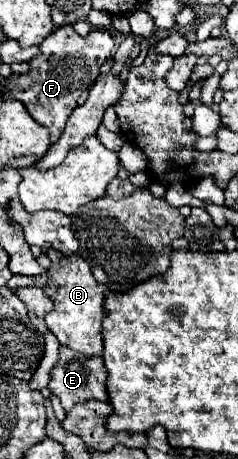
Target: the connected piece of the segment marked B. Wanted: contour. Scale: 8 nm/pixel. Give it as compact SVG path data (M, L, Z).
M50 248L48 258L52 260L48 268L48 282L44 292L54 302L52 312L46 314L48 330L60 340L60 344L82 352L84 356L102 354L102 318L104 318L104 284L98 284L92 276L90 264L80 256L64 256Z

